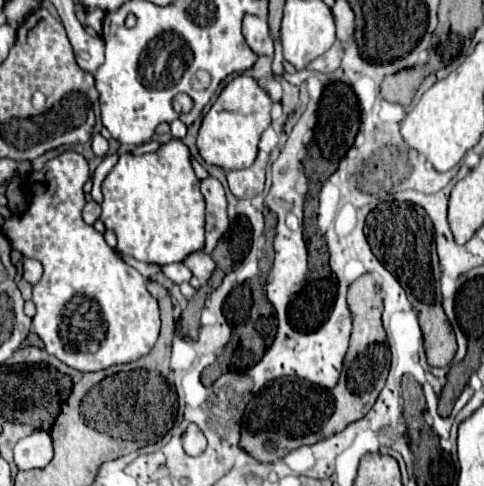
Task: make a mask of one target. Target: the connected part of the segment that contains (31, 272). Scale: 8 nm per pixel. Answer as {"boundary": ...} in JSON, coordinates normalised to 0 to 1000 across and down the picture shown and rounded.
{"boundary":[[[76,535],[48,539],[48,576],[56,576],[60,584],[76,584],[85,564],[89,564],[89,547]]]}

